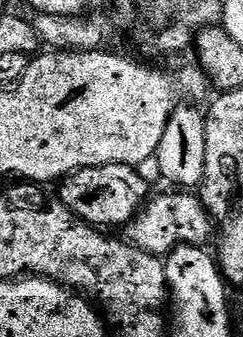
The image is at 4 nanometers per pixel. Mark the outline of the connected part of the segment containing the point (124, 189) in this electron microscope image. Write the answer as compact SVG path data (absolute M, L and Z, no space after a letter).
M120 163L86 167L76 171L74 175L68 175L58 187L58 202L64 203L70 211L74 211L77 217L81 217L92 227L100 229L115 229L111 227L118 223L126 224L149 198L149 184L141 178L138 170Z

